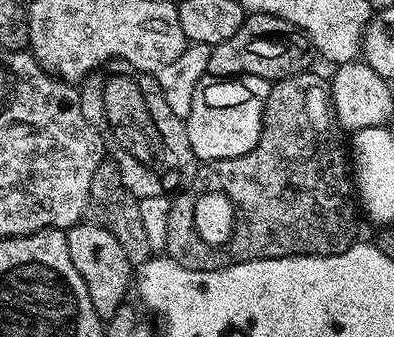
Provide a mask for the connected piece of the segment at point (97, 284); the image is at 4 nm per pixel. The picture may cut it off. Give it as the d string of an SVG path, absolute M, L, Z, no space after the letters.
M96 221L75 223L66 231L66 240L68 241L68 257L72 257L72 265L76 265L76 273L80 273L80 277L84 277L88 297L92 297L92 309L96 309L99 319L103 321L110 319L112 313L116 313L116 309L120 309L127 302L126 294L130 291L130 275L132 279L131 256L126 248L120 245L120 241L116 241L116 237L112 237L112 233L101 227Z

